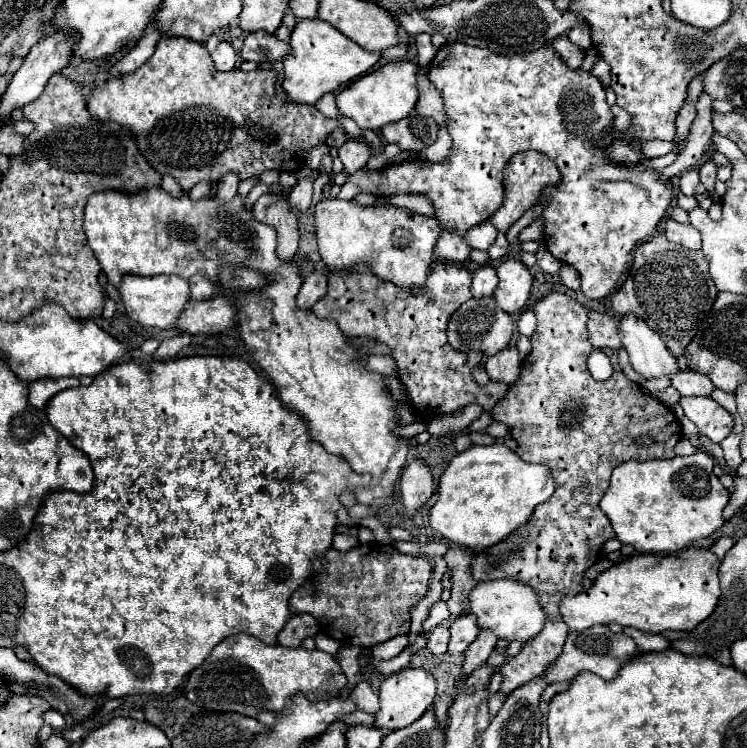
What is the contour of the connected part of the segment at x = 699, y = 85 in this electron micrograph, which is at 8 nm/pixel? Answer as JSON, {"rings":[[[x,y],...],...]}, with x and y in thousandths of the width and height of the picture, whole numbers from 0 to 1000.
{"rings":[[[936,99],[936,102],[922,112],[922,128],[920,128],[920,136],[930,139],[930,136],[936,134],[938,123],[941,123],[941,99]]]}

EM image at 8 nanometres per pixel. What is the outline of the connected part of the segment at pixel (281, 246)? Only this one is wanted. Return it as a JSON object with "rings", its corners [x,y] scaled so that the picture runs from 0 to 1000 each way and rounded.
{"rings":[[[352,259],[341,273],[341,291],[371,305],[371,342],[387,348],[400,324],[400,281],[368,259]]]}

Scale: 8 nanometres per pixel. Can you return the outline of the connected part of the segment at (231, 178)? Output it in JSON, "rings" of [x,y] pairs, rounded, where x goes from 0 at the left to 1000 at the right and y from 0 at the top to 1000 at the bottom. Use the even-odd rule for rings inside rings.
{"rings":[[[304,230],[304,233],[293,241],[293,246],[290,246],[290,251],[288,251],[290,265],[293,265],[293,267],[301,267],[301,270],[309,267],[309,265],[317,259],[320,243],[323,243],[323,238],[320,238],[317,230]]]}

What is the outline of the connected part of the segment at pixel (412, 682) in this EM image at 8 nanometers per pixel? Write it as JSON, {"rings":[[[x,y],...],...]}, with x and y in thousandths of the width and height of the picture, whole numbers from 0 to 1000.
{"rings":[[[542,893],[531,901],[523,901],[521,906],[515,906],[510,912],[510,920],[507,920],[510,949],[502,955],[505,971],[515,973],[515,976],[534,976],[539,971],[553,968],[561,957],[566,957],[577,947],[582,928],[585,928],[582,906],[566,893],[558,893],[558,896]]]}

